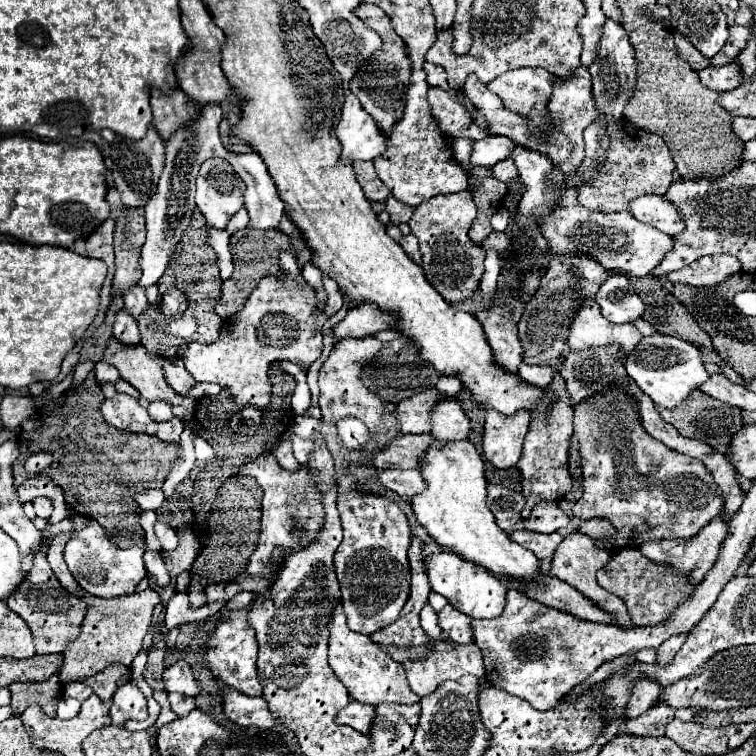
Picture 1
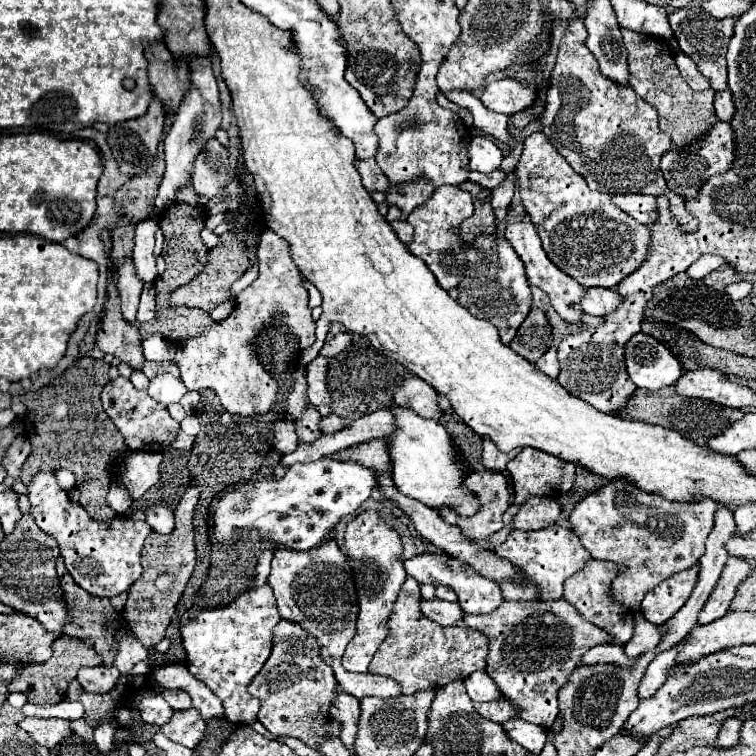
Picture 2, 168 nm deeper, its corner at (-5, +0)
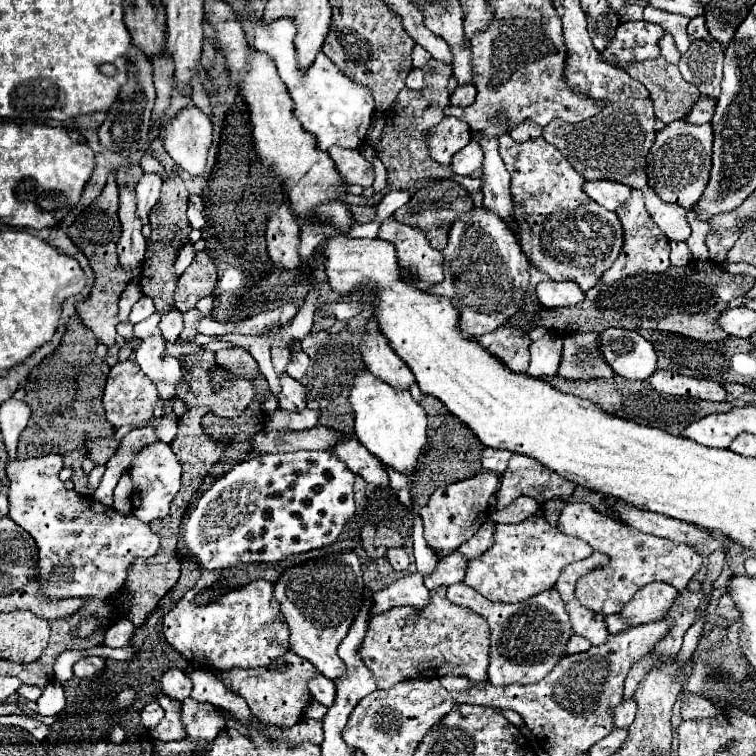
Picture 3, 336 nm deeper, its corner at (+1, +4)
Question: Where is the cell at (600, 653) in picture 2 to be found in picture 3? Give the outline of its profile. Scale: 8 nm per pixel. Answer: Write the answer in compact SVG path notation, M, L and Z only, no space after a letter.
M572 635L568 645L566 645L566 653L582 653L582 649L590 649L590 641L586 641L584 637L578 637L578 635Z

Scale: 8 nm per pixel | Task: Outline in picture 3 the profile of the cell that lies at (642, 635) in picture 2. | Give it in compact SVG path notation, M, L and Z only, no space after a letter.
M606 615L606 617L604 617L604 621L606 621L606 629L608 629L610 633L620 633L622 629L626 629L626 627L628 627L628 623L626 623L626 621L622 621L622 617L620 617L620 615Z

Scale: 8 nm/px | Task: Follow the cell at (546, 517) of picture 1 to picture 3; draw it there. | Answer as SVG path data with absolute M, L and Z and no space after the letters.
M518 497L514 505L508 505L506 509L498 509L490 513L490 521L492 523L520 523L528 519L530 515L534 515L538 509L540 505L536 501L530 501L528 497Z

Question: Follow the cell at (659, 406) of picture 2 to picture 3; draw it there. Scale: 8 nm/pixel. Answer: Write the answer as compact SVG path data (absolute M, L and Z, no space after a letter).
M560 375L554 377L542 377L544 381L548 381L552 387L564 391L564 393L572 393L576 397L588 399L594 405L598 405L602 411L616 415L620 419L628 419L628 421L636 421L640 425L650 425L650 427L658 427L670 435L680 435L680 431L690 425L692 421L698 421L706 415L712 413L726 413L732 409L732 405L728 401L722 403L712 403L712 401L702 401L702 399L682 399L682 397L666 397L660 395L658 391L654 391L654 387L648 381L628 381L622 377L612 377L612 379L590 379L590 381L568 381Z

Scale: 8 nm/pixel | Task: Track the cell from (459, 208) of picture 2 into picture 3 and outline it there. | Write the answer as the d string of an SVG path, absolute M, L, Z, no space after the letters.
M388 217L380 225L376 237L394 245L398 267L404 277L418 277L426 283L442 281L442 253L430 249L430 243L420 229L412 229L404 223L398 223L394 217Z

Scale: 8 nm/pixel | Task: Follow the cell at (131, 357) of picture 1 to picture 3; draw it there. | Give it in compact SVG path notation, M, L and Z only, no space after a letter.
M110 171L104 191L96 197L96 201L92 201L92 205L88 205L78 215L78 221L74 221L70 227L66 227L68 237L88 257L90 267L96 275L88 299L76 303L76 311L80 315L80 319L84 321L84 325L94 331L98 341L108 345L108 347L112 347L116 343L114 339L116 339L116 325L118 325L118 299L120 299L120 293L130 283L130 279L134 277L130 271L122 269L122 265L118 263L116 243L120 239L120 231L122 231L122 227L120 227L120 219L118 219L118 185L116 185L114 171Z

